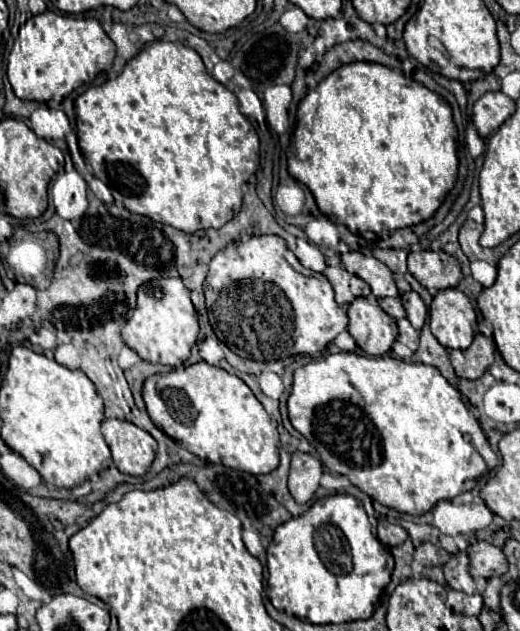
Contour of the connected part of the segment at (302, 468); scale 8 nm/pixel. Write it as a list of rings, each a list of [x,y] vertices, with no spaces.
[[[295,452],[291,456],[291,472],[289,472],[289,492],[295,502],[305,504],[313,498],[321,480],[321,460],[313,454]]]

